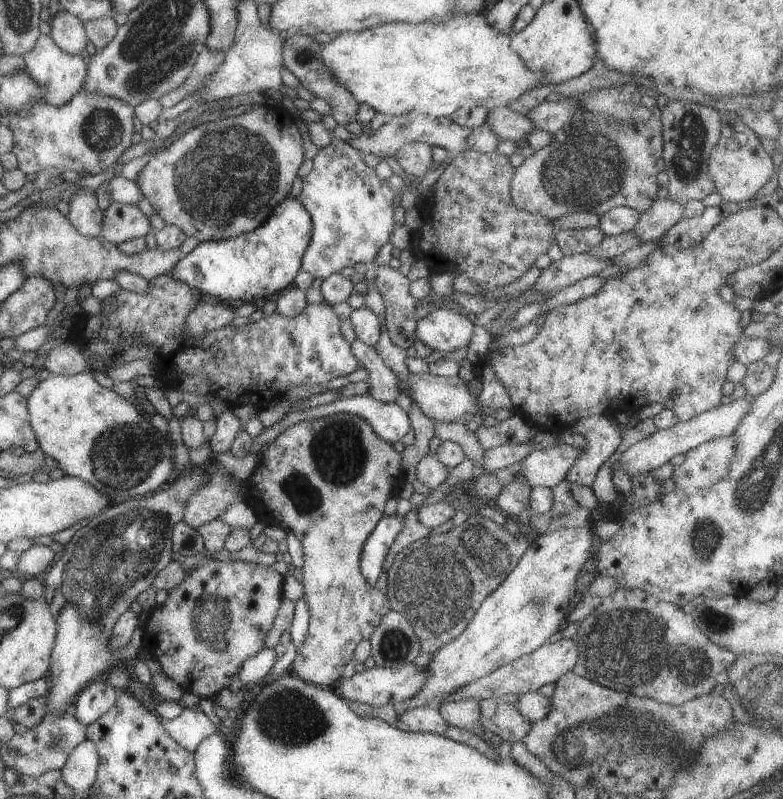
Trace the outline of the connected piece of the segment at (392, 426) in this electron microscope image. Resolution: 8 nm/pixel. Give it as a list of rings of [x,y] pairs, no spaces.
[[[368,393],[352,396],[346,399],[337,399],[336,401],[329,402],[324,405],[315,406],[314,408],[305,409],[303,411],[297,412],[287,412],[287,416],[281,417],[278,421],[274,422],[269,428],[261,429],[259,436],[257,435],[256,442],[258,446],[262,445],[264,442],[272,441],[282,430],[287,427],[303,421],[305,419],[318,419],[333,413],[351,413],[354,415],[359,415],[363,420],[366,420],[373,429],[373,432],[384,441],[388,443],[393,443],[399,440],[409,429],[410,423],[408,422],[408,415],[399,406],[394,403],[384,403],[383,401],[378,401],[372,399]]]

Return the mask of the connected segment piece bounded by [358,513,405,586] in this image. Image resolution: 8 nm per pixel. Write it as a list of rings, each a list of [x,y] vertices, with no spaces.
[[[397,513],[383,514],[373,527],[371,534],[365,539],[358,565],[360,573],[366,578],[369,586],[375,584],[375,574],[382,570],[383,558],[393,540],[395,540],[395,536],[401,532],[403,522],[405,522],[403,515],[397,515]]]

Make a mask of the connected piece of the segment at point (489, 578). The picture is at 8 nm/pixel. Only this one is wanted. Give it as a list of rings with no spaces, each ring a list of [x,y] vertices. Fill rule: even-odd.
[[[486,505],[479,506],[477,512],[477,515],[469,516],[447,533],[423,538],[405,547],[387,571],[387,589],[384,594],[390,602],[391,610],[399,611],[412,626],[421,653],[432,654],[452,638],[459,636],[479,603],[503,582],[515,568],[521,554],[527,550],[527,540],[521,534],[514,535],[506,531],[503,527],[505,518],[498,512]]]

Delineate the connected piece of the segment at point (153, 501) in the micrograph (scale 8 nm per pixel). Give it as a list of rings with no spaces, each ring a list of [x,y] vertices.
[[[189,465],[154,493],[114,502],[100,515],[89,519],[85,526],[75,530],[69,542],[64,544],[63,551],[40,576],[43,583],[43,600],[48,604],[49,612],[56,622],[55,640],[46,674],[49,690],[43,696],[46,698],[46,713],[58,715],[65,710],[70,711],[76,694],[79,694],[88,682],[95,680],[109,662],[113,664],[123,658],[138,656],[139,648],[143,647],[143,629],[134,631],[127,648],[113,651],[110,638],[114,622],[129,608],[129,604],[136,600],[140,592],[149,588],[157,573],[170,561],[172,526],[182,520],[188,498],[205,484],[207,478],[204,466]]]

